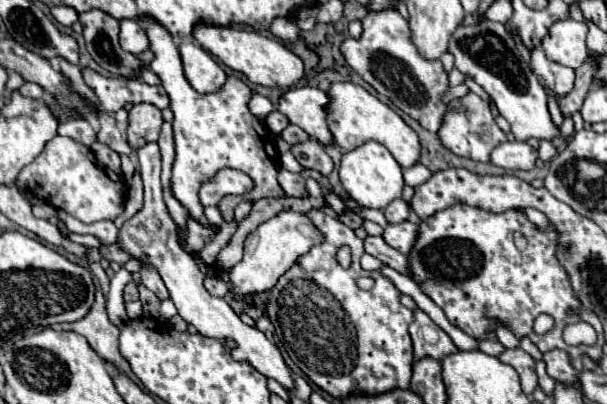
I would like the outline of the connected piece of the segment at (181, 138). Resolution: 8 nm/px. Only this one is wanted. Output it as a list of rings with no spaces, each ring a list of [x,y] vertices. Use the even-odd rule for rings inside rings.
[[[139,18],[145,24],[145,32],[149,38],[149,48],[153,52],[151,70],[159,76],[165,92],[169,94],[169,108],[173,112],[173,134],[175,134],[175,162],[171,172],[171,192],[181,202],[191,218],[201,222],[203,226],[211,226],[203,214],[203,206],[199,202],[197,190],[203,180],[211,178],[219,168],[237,168],[247,172],[253,182],[255,190],[245,196],[227,196],[223,198],[217,208],[225,222],[235,220],[235,206],[241,202],[257,202],[261,198],[285,198],[283,188],[277,182],[279,172],[279,152],[275,146],[275,134],[269,132],[263,122],[259,122],[251,110],[249,100],[253,96],[251,88],[235,76],[229,76],[225,84],[213,94],[199,94],[191,88],[181,72],[181,56],[171,34],[153,18]]]

